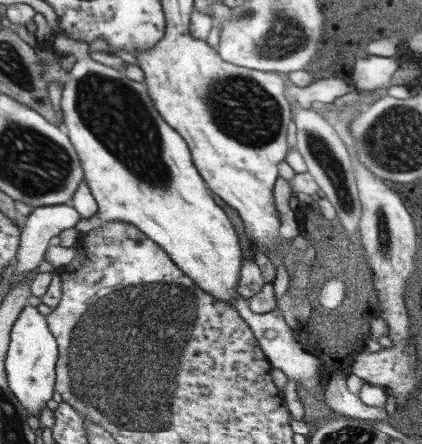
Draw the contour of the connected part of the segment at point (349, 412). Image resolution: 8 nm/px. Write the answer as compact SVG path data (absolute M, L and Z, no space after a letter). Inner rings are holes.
M345 373L333 374L329 379L327 389L324 392L324 404L329 407L334 417L383 420L388 414L385 407L371 407L361 401L357 392L351 392L348 388L351 376Z

